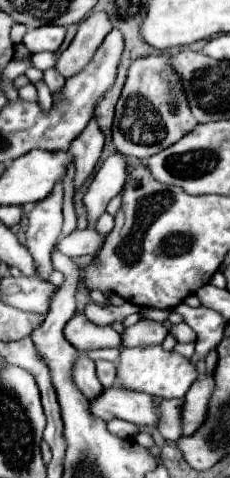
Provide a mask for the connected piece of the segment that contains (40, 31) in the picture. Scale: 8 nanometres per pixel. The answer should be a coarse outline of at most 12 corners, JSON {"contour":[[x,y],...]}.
{"contour":[[29,29],[23,43],[31,53],[57,51],[65,29]]}

